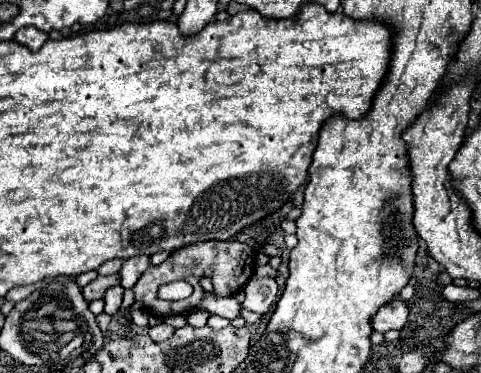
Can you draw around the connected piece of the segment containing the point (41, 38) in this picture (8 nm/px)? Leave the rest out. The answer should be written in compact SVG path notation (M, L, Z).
M26 26L26 28L20 28L20 30L14 34L14 40L36 52L36 50L40 50L42 44L48 40L48 34L42 32L42 30L38 30L38 28Z

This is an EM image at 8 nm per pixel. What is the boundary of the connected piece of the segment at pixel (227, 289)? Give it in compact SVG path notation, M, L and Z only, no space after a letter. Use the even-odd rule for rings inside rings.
M228 240L228 242L196 242L190 246L184 246L176 252L172 252L160 266L150 266L140 280L134 284L134 294L138 302L146 304L146 310L156 314L156 316L170 316L170 314L186 314L192 308L196 308L204 296L204 290L200 286L200 280L204 276L210 278L214 292L218 296L232 296L234 292L238 292L240 288L244 288L244 284L254 276L254 268L256 268L256 248L236 242L236 240ZM174 280L186 280L192 284L194 292L190 298L186 300L160 300L158 298L158 288L162 284L174 282Z

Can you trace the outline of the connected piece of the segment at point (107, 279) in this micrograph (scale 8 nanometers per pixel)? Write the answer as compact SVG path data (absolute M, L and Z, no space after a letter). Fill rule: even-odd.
M112 274L112 276L98 276L96 280L92 280L90 284L86 284L82 288L82 294L88 302L92 300L98 300L104 296L104 292L110 288L110 286L116 286L118 284L118 274Z

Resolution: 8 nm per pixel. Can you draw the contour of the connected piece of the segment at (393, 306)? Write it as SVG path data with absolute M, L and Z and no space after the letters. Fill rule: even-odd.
M390 300L372 316L372 328L380 334L388 330L400 330L408 320L408 306L402 300Z

